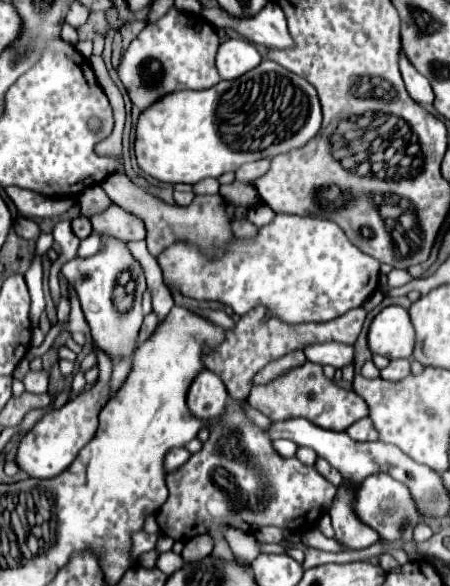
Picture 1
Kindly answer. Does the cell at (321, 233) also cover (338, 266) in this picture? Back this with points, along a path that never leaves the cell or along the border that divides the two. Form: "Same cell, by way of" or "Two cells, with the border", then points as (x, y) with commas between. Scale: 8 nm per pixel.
Same cell, by way of (313, 260)

